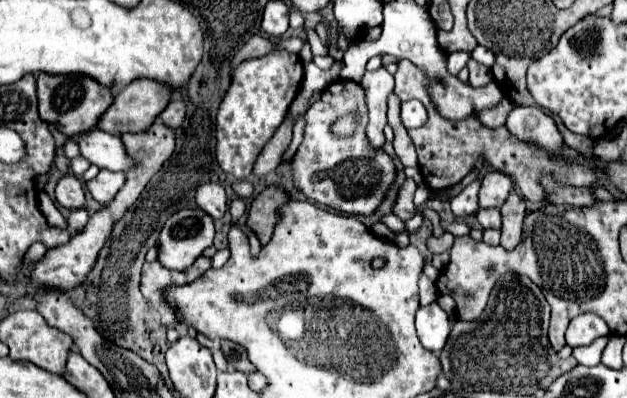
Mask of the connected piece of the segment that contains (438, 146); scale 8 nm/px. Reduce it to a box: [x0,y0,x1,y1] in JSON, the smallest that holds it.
[395,60,597,204]

